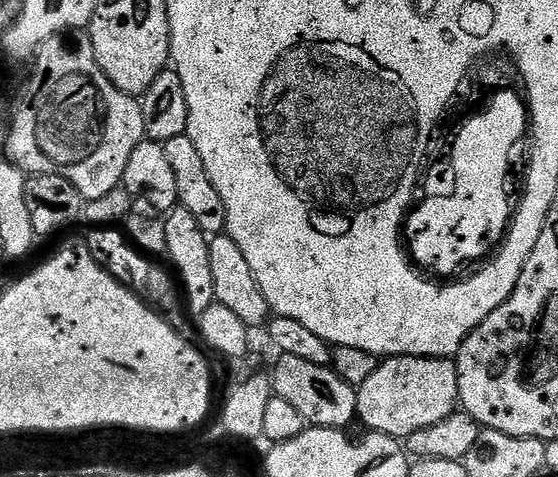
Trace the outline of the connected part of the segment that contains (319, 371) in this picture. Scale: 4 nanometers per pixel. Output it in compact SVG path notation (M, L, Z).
M295 355L278 356L277 366L271 370L273 392L278 397L287 399L299 415L313 427L322 429L344 430L345 425L355 421L357 417L357 390L348 385L332 368L307 363L307 359L299 359Z

